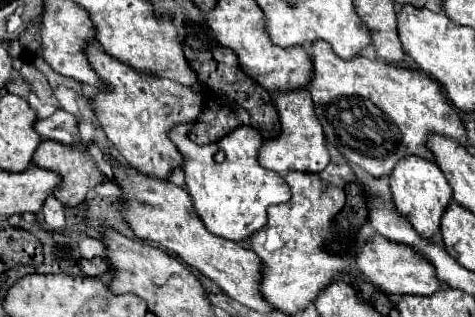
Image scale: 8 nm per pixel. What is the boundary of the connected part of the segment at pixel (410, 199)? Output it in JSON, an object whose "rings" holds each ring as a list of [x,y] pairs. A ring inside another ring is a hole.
{"rings":[[[420,156],[402,158],[390,176],[390,190],[394,196],[396,210],[400,210],[400,216],[404,216],[422,238],[430,240],[440,232],[440,218],[446,206],[452,202],[452,188],[434,162],[424,160]]]}

